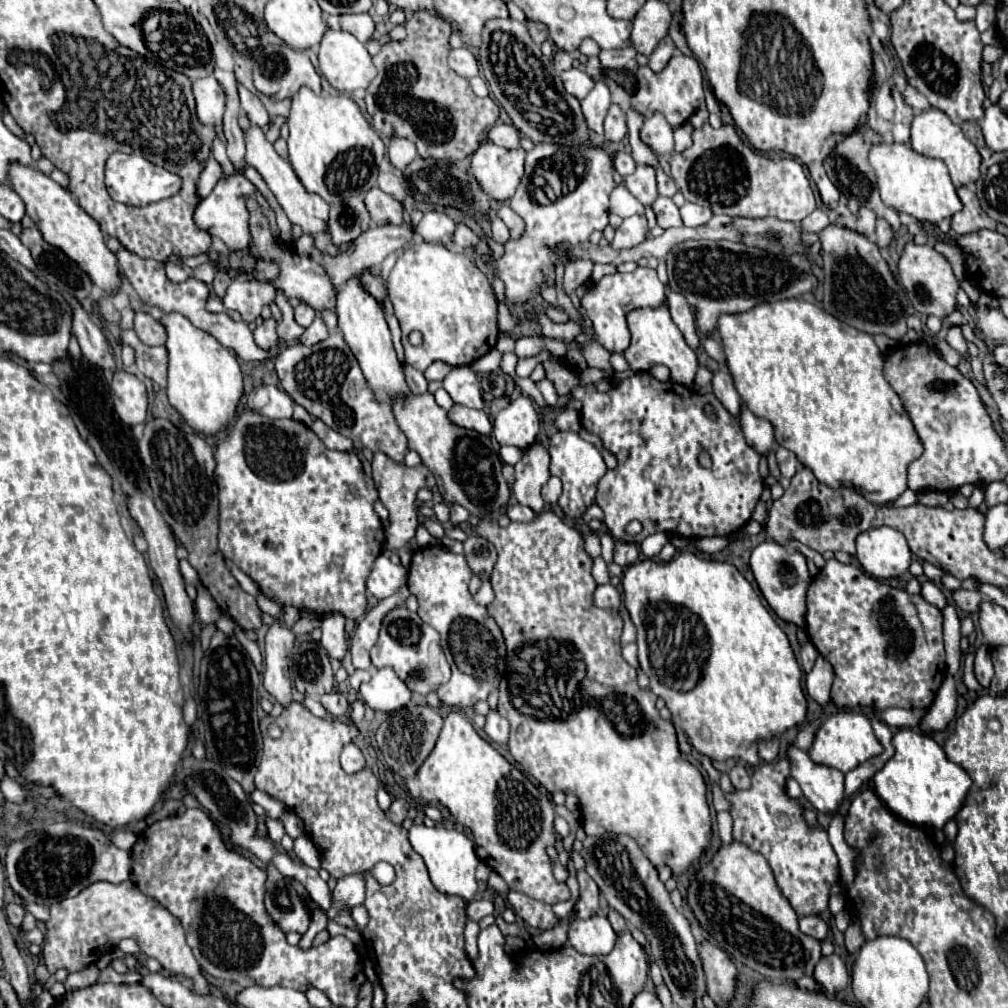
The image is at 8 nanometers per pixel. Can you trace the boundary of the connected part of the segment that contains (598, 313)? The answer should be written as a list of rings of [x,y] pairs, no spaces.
[[[637,268],[631,274],[615,272],[611,276],[603,276],[599,282],[595,282],[585,296],[581,298],[581,306],[585,308],[587,316],[593,322],[593,330],[597,336],[597,342],[607,348],[609,352],[623,352],[629,346],[629,328],[627,328],[627,308],[631,304],[661,304],[665,300],[665,286],[657,278],[657,272],[653,268]]]

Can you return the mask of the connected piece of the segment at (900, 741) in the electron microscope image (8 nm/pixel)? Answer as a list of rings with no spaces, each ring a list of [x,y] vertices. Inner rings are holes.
[[[905,728],[893,736],[895,756],[873,776],[875,794],[901,820],[915,826],[943,828],[961,810],[971,788],[969,774],[947,760],[943,748],[929,736]]]

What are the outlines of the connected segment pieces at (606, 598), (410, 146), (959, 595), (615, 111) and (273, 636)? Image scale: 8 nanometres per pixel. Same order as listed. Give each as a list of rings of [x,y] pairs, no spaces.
[[[603,584],[595,590],[595,606],[599,608],[619,608],[621,606],[621,594],[615,586]]]
[[[393,136],[391,144],[389,144],[389,158],[391,158],[391,164],[395,168],[403,170],[407,166],[407,162],[411,162],[413,158],[417,158],[415,144],[411,140],[407,140],[407,138]]]
[[[955,590],[953,592],[957,608],[961,608],[967,614],[977,614],[979,604],[983,602],[983,596],[977,590]]]
[[[613,104],[607,112],[605,118],[605,140],[609,142],[621,142],[627,134],[627,124],[625,124],[625,112]]]
[[[281,622],[273,624],[265,636],[265,688],[283,706],[291,704],[289,654],[295,646],[295,634]]]

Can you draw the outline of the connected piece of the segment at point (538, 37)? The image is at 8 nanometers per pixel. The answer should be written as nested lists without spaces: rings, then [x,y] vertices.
[[[527,20],[527,26],[529,26],[531,38],[533,38],[537,44],[541,44],[543,40],[547,40],[547,26],[543,26],[543,24],[539,24],[539,22],[531,22],[531,20]]]

